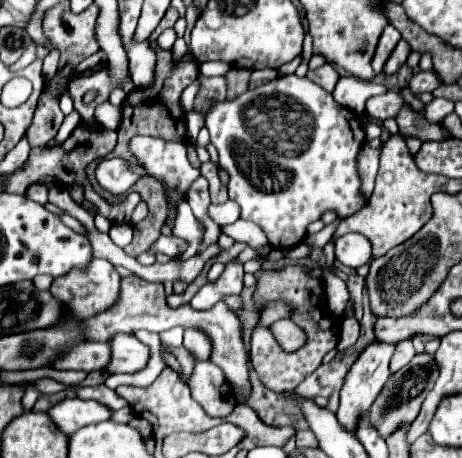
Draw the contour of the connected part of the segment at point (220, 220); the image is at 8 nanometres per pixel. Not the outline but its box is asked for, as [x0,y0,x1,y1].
[209,200,241,226]

